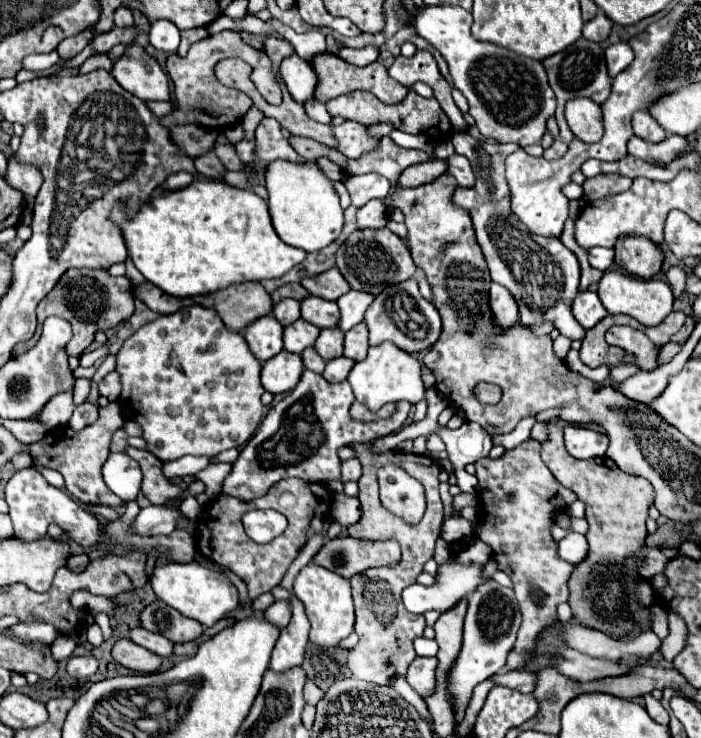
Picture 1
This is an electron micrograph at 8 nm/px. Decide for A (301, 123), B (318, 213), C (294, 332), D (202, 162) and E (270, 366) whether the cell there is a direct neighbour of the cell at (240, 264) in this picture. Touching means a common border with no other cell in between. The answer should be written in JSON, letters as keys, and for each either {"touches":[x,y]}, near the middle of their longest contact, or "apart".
{"A":"apart","B":{"touches":[277,233]},"C":"apart","D":{"touches":[209,177]},"E":"apart"}

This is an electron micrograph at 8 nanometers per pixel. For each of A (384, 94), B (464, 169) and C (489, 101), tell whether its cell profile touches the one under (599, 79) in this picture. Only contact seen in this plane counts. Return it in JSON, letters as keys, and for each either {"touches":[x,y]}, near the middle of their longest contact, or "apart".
{"A":"apart","B":"apart","C":{"touches":[550,87]}}

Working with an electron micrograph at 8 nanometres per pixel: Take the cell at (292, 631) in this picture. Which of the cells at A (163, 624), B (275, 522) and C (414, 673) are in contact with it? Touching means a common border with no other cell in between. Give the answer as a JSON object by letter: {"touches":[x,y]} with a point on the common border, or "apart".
{"A":"apart","B":"apart","C":"apart"}

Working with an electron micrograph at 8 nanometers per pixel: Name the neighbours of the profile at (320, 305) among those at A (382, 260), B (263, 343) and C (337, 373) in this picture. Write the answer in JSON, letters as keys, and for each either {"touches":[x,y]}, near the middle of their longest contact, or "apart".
{"A":"apart","B":"apart","C":"apart"}

